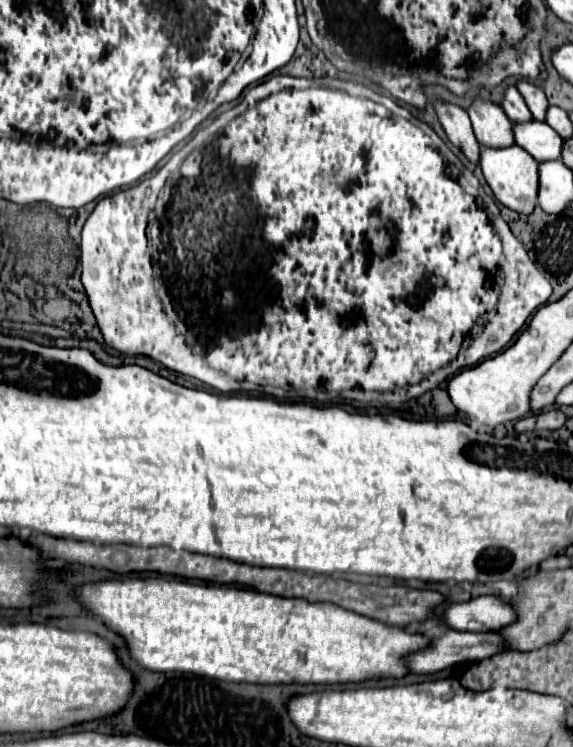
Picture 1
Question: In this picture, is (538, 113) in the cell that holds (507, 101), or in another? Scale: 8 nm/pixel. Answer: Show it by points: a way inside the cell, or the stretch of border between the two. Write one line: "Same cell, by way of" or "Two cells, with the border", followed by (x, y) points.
Two cells, with the border (516, 85), (518, 92), (520, 92), (520, 94), (524, 97), (524, 100), (526, 101), (526, 104), (528, 105), (530, 112), (532, 113), (533, 119)

